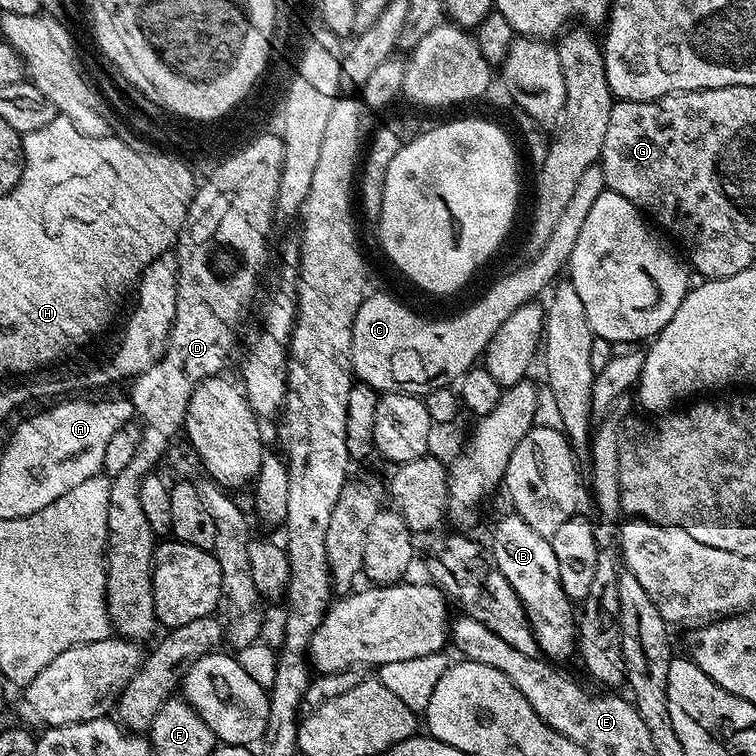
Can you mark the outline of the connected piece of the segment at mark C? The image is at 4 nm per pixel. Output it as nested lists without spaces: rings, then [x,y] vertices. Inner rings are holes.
[[[599,163],[592,164],[583,172],[574,186],[574,195],[565,206],[554,234],[550,234],[546,246],[537,256],[525,259],[521,268],[505,274],[492,284],[492,289],[477,304],[469,306],[457,316],[445,320],[427,320],[411,312],[400,300],[380,292],[365,296],[358,314],[354,314],[354,326],[350,338],[352,371],[355,379],[368,384],[377,392],[405,392],[411,396],[425,397],[428,393],[455,385],[460,377],[483,357],[490,338],[523,304],[533,303],[543,297],[555,285],[560,272],[569,267],[578,233],[590,214],[590,206],[598,202],[598,194],[606,191],[604,175]]]

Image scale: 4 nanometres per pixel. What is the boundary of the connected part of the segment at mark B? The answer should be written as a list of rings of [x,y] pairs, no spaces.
[[[509,514],[497,522],[490,551],[498,570],[506,574],[506,582],[514,586],[526,610],[537,649],[552,662],[566,659],[571,652],[573,655],[578,648],[578,616],[573,601],[569,600],[566,590],[562,590],[558,558],[554,555],[551,539],[526,526],[522,517]]]

